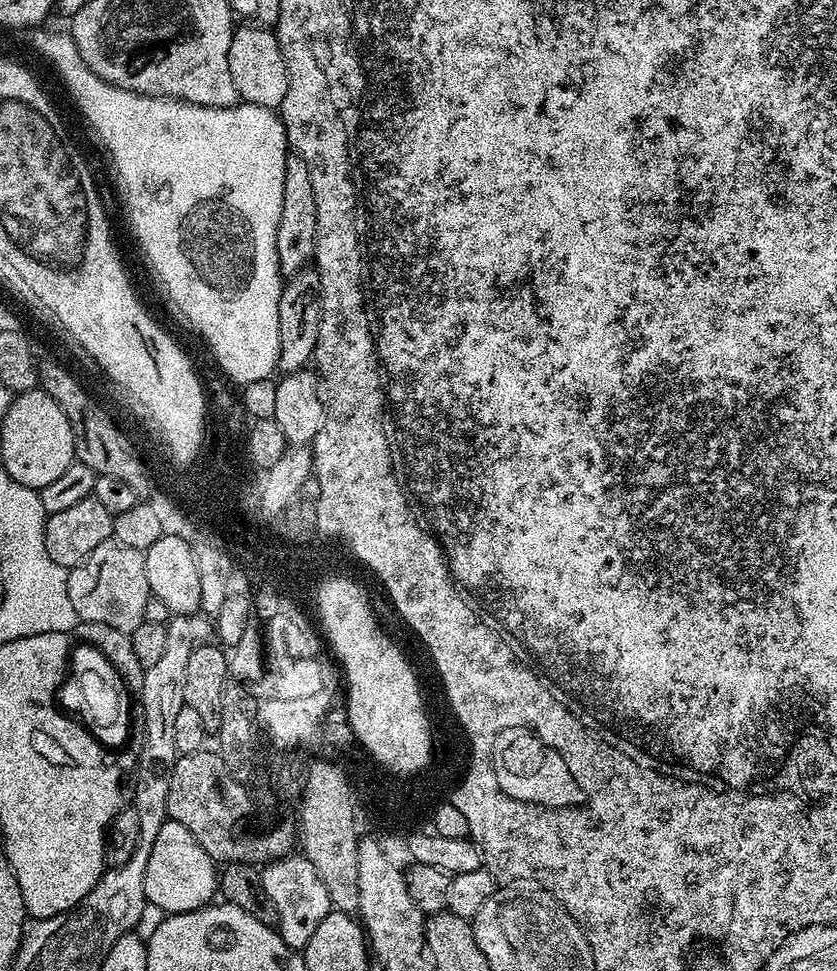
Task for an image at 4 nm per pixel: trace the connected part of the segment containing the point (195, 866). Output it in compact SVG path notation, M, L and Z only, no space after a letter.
M168 818L160 829L146 862L145 901L154 903L166 914L189 912L213 903L217 892L218 864L206 854L185 826Z

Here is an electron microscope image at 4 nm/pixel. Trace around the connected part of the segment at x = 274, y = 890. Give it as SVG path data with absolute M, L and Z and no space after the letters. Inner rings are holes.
M289 854L282 860L273 860L263 865L260 877L262 886L266 886L266 894L270 894L270 902L274 902L274 910L278 910L278 931L281 938L288 948L304 949L322 918L333 911L330 894L326 894L322 878L318 878L314 866L310 866L310 862L300 854Z

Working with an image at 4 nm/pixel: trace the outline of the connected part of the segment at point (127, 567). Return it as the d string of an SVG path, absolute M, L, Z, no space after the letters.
M114 538L102 542L78 566L68 569L68 593L77 621L102 622L131 634L144 623L146 602L152 595L146 582L144 553L134 550L134 546L119 544Z

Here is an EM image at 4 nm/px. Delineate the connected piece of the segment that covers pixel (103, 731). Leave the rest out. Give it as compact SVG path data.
M86 643L75 645L69 655L69 670L57 692L61 709L72 713L101 745L119 749L130 732L130 694L124 680L96 647Z

